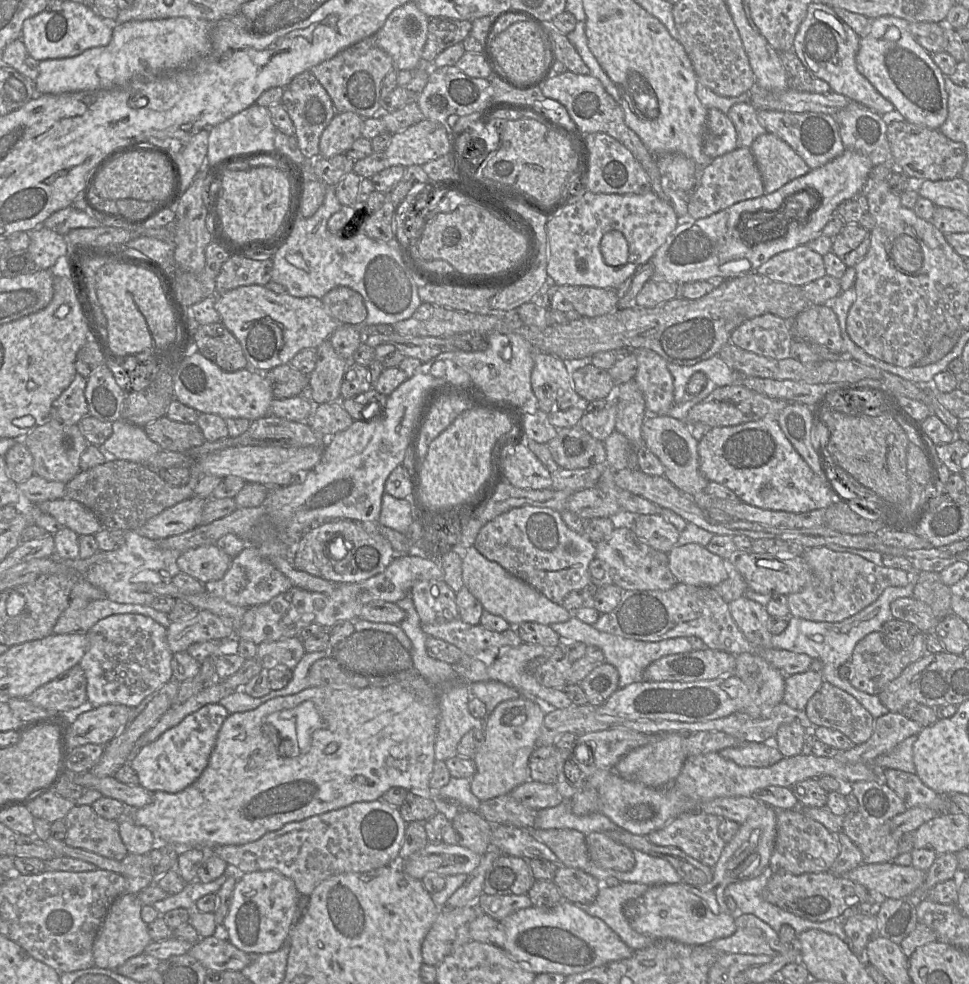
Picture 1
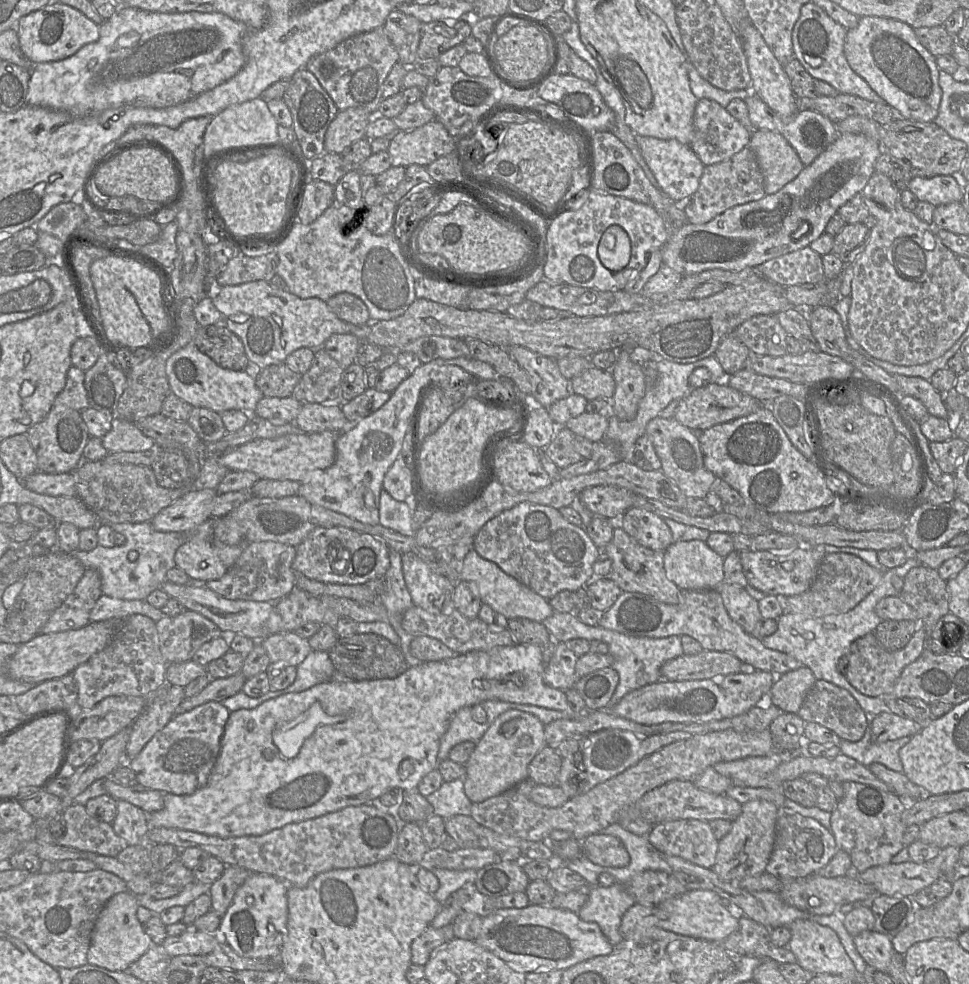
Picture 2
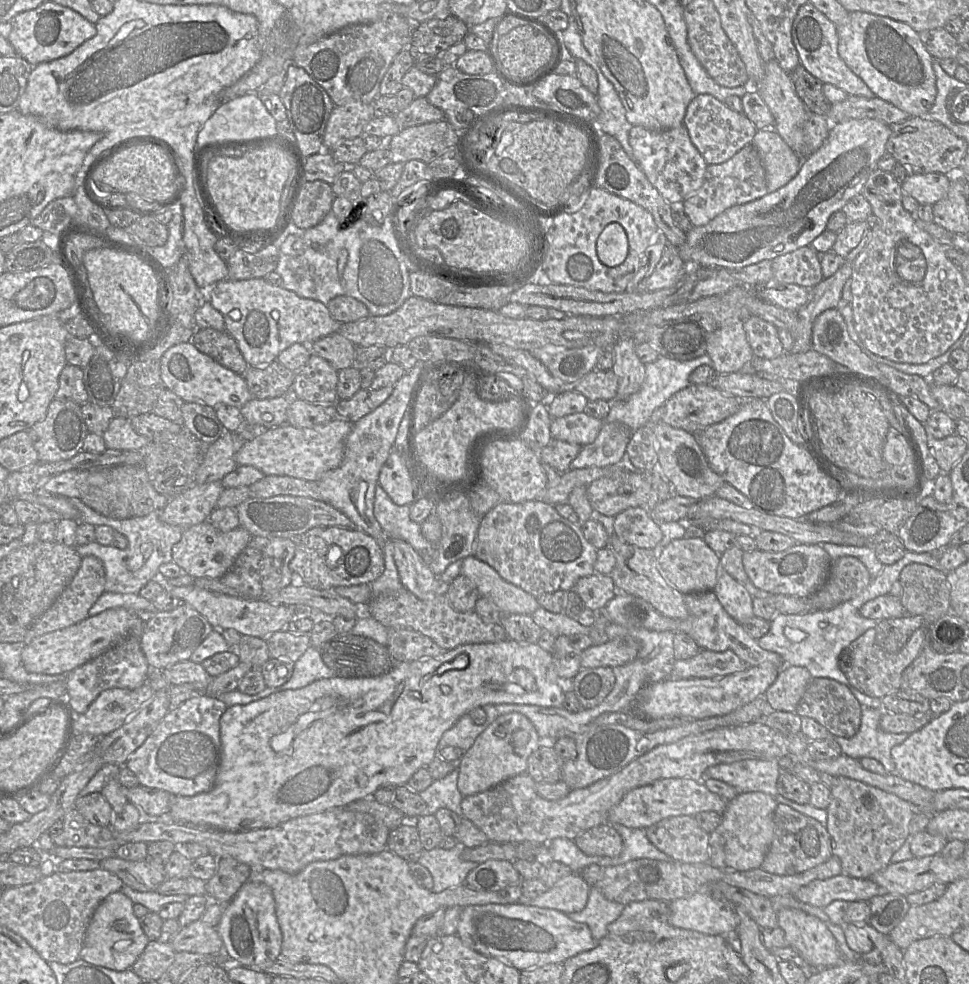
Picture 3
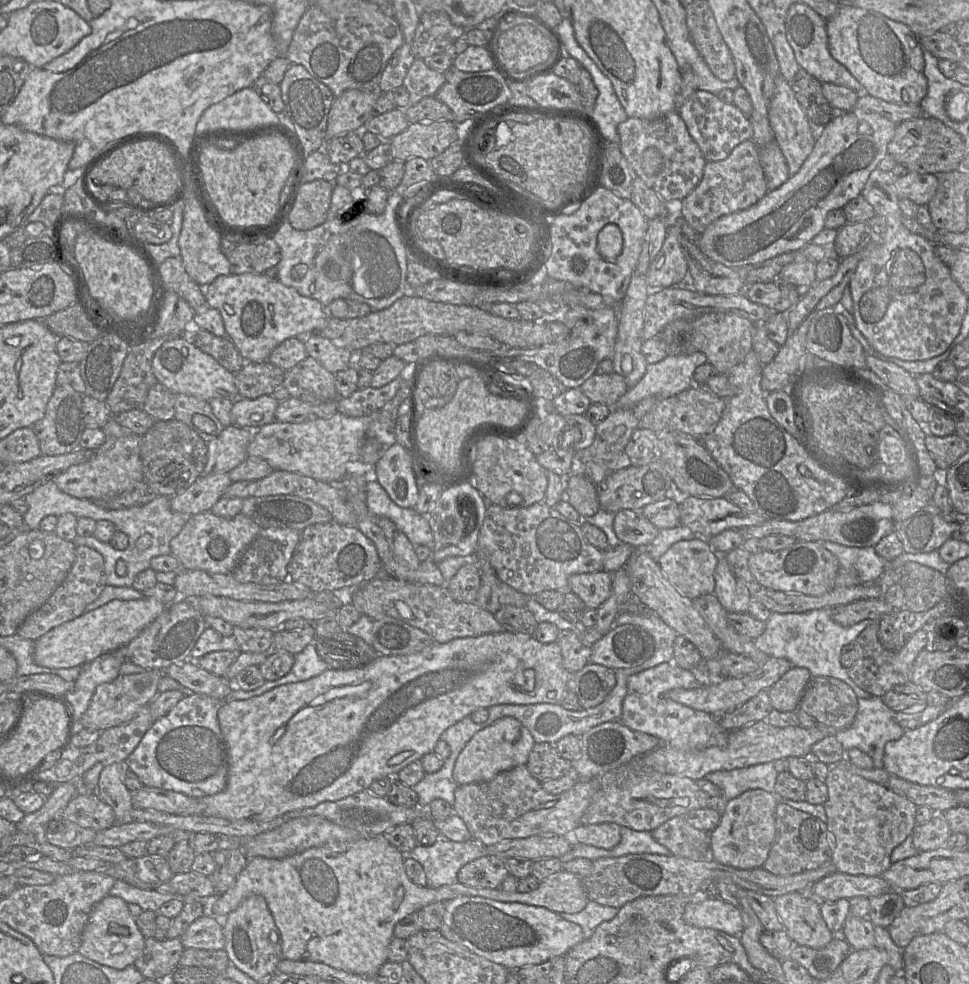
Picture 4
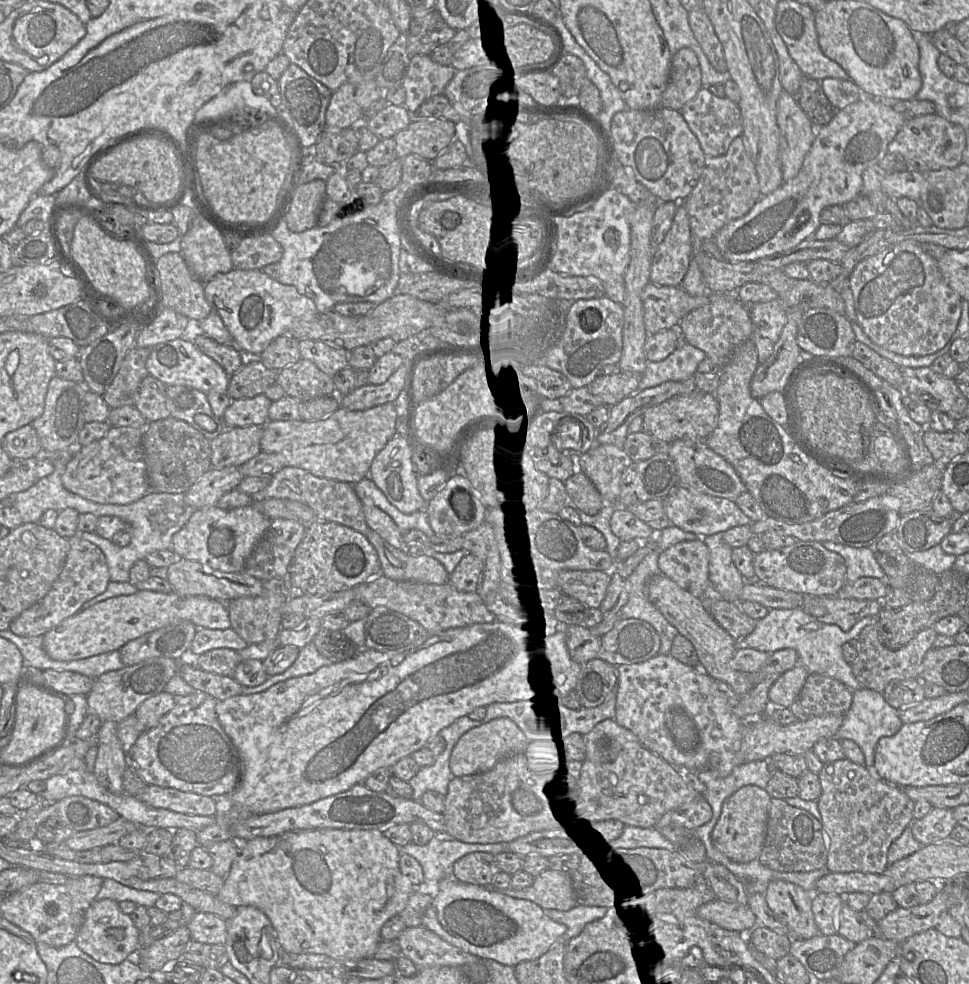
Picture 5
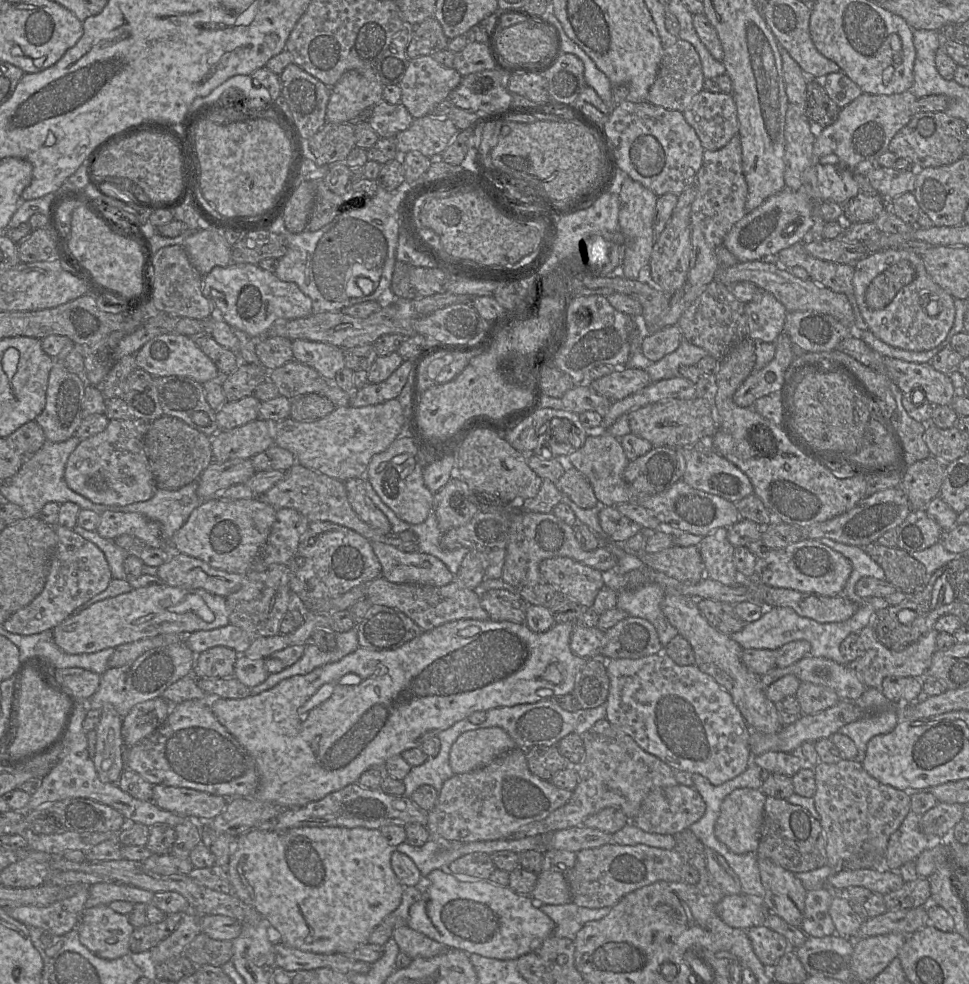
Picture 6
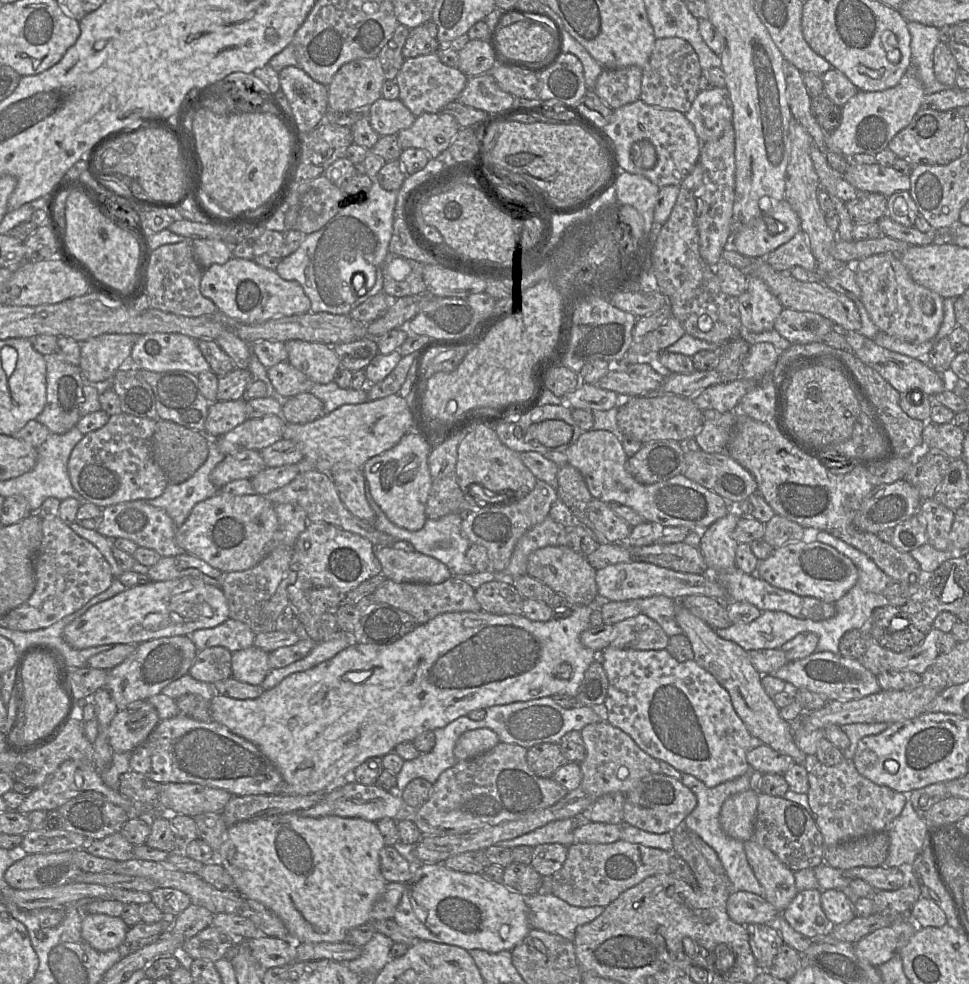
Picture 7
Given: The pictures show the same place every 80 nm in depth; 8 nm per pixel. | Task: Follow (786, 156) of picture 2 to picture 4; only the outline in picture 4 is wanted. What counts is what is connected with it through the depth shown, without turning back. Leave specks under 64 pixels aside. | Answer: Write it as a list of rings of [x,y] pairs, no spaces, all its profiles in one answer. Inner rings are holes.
[[[775,140],[759,148],[759,157],[768,191],[775,190],[789,179],[786,159]]]

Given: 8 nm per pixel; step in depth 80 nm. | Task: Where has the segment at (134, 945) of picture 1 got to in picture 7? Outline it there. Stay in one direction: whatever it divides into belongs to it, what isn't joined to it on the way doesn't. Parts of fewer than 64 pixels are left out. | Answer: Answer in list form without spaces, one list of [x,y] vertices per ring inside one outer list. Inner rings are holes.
[[[85,912],[81,935],[93,949],[107,952],[123,943],[129,928],[121,917]]]

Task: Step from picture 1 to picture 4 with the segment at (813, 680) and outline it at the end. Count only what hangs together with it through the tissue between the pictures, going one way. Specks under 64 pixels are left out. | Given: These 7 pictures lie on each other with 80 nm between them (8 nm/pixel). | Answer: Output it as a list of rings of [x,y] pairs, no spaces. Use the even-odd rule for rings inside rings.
[[[792,666],[768,689],[773,709],[781,712],[795,712],[810,678],[808,669]]]

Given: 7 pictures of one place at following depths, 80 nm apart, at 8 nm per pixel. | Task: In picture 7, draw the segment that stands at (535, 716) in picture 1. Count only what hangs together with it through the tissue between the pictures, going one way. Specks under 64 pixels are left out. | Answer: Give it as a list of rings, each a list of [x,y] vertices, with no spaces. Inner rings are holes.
[[[489,728],[466,731],[458,738],[454,747],[457,761],[469,760],[495,747],[500,740]]]

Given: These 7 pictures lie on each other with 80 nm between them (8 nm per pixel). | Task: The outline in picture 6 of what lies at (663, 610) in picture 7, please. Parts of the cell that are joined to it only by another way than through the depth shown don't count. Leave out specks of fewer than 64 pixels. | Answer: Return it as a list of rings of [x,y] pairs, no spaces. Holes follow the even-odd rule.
[[[646,582],[634,588],[618,592],[616,607],[627,613],[648,620],[656,629],[660,642],[665,647],[678,631],[665,617],[661,604],[665,590],[658,584]]]

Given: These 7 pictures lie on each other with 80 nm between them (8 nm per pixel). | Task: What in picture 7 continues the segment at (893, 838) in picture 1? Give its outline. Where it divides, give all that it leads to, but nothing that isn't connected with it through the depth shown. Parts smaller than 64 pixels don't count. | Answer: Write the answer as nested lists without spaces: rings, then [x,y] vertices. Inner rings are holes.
[[[810,759],[808,781],[808,802],[816,815],[816,824],[823,836],[825,847],[886,832],[907,801],[906,794],[879,786],[863,777],[857,771],[853,760],[844,759],[837,765],[826,766]]]

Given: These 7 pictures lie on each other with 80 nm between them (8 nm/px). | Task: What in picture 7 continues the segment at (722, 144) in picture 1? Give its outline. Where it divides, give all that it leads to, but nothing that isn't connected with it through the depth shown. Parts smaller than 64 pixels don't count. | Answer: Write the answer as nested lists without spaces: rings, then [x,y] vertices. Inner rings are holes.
[[[714,87],[711,90],[699,91],[691,108],[685,113],[701,143],[719,138],[724,130],[732,124],[732,115],[733,106],[726,87]]]

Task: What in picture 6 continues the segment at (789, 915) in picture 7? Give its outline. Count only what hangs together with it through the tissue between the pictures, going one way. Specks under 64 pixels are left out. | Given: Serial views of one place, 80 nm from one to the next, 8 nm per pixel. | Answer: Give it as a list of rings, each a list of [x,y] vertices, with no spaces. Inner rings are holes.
[[[822,888],[807,891],[801,929],[809,937],[833,935],[836,929],[829,914],[829,907],[838,890]]]

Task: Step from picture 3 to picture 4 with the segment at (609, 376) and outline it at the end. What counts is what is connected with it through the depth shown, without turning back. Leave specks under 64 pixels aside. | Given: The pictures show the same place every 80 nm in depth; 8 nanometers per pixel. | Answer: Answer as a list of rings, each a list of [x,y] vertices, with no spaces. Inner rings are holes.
[[[615,373],[593,374],[580,387],[580,390],[594,404],[613,407],[617,400],[628,390],[624,378]]]

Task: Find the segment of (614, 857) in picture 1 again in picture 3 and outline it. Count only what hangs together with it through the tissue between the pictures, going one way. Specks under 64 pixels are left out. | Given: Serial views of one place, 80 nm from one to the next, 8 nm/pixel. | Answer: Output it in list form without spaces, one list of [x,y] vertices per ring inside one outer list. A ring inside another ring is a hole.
[[[608,822],[584,831],[574,841],[587,855],[615,857],[623,849],[621,835]]]

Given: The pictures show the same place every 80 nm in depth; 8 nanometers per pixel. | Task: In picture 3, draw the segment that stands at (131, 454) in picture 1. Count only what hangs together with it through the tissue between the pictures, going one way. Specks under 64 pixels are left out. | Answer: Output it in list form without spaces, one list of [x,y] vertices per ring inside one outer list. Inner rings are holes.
[[[115,416],[102,436],[107,449],[114,450],[143,451],[150,442],[133,429],[129,419]]]

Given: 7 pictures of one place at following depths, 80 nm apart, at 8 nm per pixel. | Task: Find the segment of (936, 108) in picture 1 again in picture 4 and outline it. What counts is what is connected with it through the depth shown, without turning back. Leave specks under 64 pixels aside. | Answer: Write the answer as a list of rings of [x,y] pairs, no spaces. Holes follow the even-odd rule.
[[[839,4],[836,13],[826,20],[826,31],[830,55],[861,84],[863,93],[890,103],[920,104],[926,96],[924,51],[920,38],[905,24],[893,21],[875,11],[858,8],[851,4]]]

